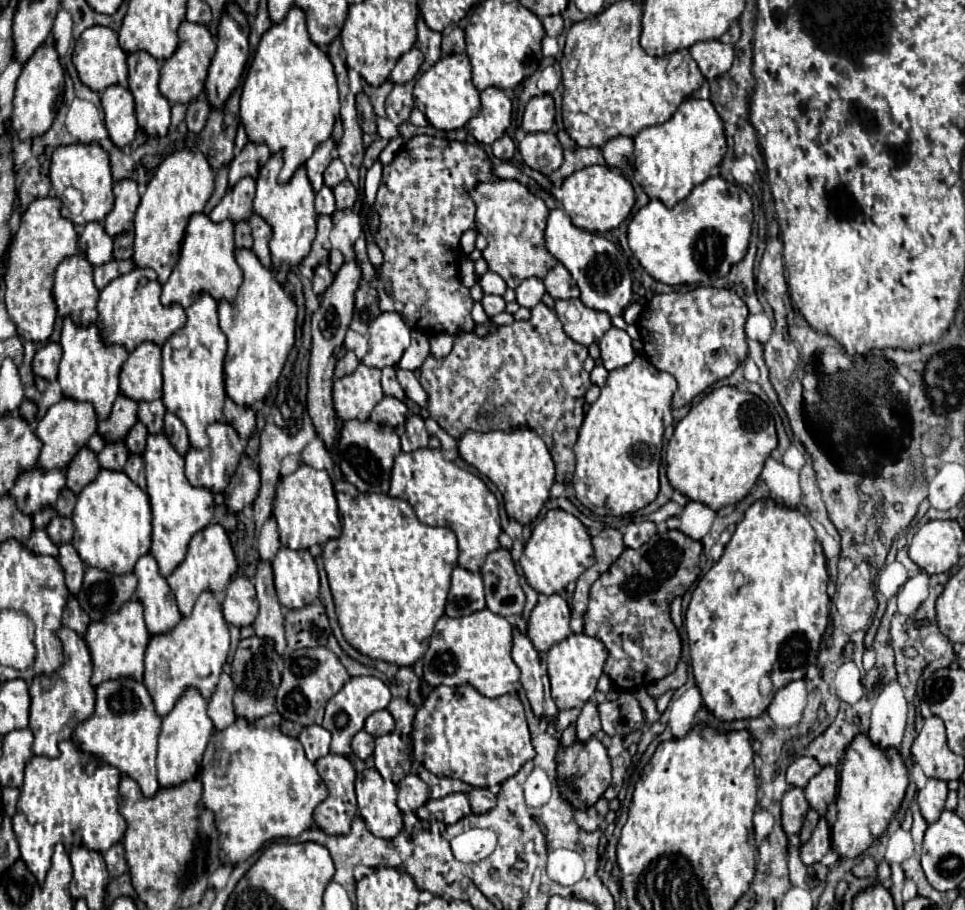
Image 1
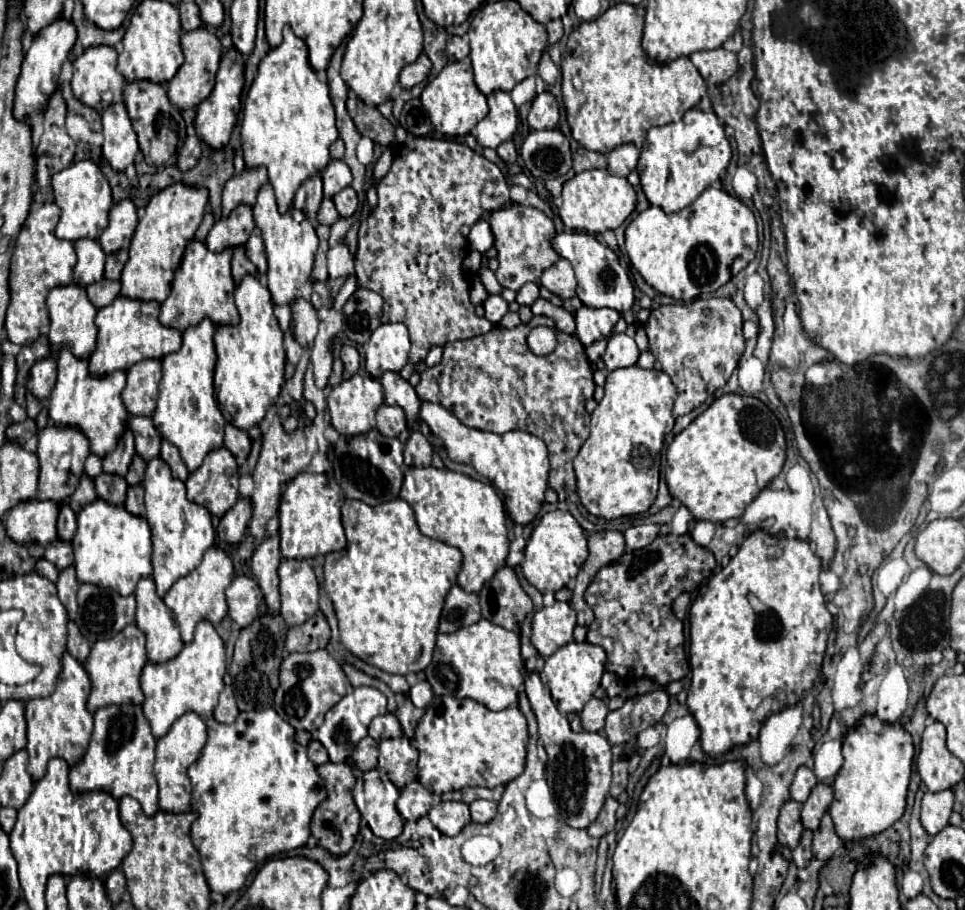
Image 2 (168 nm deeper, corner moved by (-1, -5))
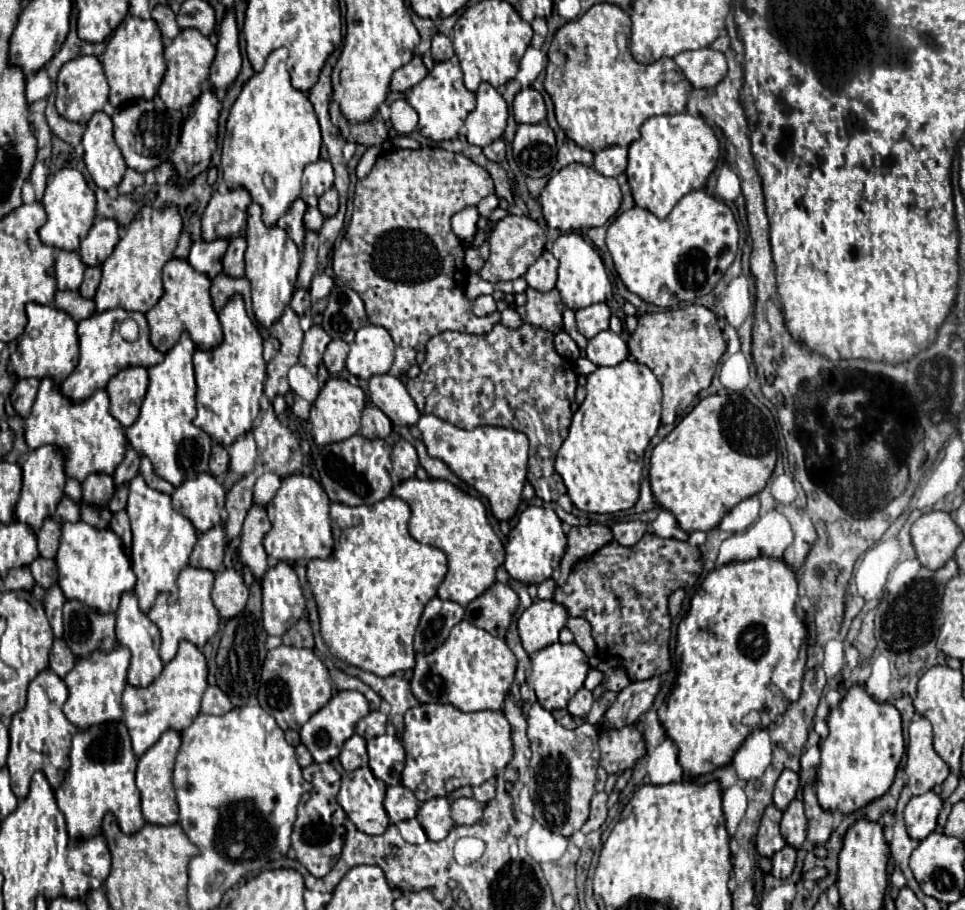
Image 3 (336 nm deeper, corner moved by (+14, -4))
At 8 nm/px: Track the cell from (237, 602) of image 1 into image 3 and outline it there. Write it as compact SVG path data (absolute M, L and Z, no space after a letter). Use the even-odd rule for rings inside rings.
M228 568L216 574L216 582L212 588L212 602L224 620L230 620L236 614L240 614L246 606L246 600L248 588L244 586L244 580L236 570Z

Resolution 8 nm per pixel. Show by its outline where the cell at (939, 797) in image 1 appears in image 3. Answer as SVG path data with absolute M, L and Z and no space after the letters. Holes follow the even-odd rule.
M934 790L920 796L912 796L904 810L908 834L916 840L924 840L930 832L934 832L940 808L942 808L942 800Z

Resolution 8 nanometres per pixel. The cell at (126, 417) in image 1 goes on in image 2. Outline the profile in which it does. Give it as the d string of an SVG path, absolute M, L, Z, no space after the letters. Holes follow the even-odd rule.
M131 429L125 431L121 437L117 449L103 459L103 471L115 471L115 475L125 475L127 467L131 465L131 459L135 455L135 445L133 445L133 433Z

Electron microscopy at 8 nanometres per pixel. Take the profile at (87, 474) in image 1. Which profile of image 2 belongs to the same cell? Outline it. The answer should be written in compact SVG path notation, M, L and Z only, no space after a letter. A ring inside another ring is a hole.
M83 475L79 487L75 489L75 493L73 493L71 499L69 499L69 507L71 507L75 513L79 513L87 503L93 503L95 499L97 499L97 493L95 493L93 479L89 479L87 475Z

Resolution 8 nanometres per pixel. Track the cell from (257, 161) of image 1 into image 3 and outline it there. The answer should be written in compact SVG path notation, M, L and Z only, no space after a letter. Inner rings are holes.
M232 188L226 194L214 192L202 214L202 238L234 238L244 232L246 208L252 202L246 188Z

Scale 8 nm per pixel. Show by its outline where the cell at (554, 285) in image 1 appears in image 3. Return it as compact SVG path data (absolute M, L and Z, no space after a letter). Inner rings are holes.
M544 250L542 256L528 268L524 278L528 286L534 290L540 290L540 292L552 290L558 280L558 260L548 250Z

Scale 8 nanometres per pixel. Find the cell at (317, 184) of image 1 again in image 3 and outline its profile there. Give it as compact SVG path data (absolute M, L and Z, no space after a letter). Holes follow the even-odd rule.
M296 198L292 202L292 206L286 210L286 214L278 220L278 226L284 228L288 232L288 236L298 244L298 248L302 248L304 242L304 224L302 224L302 216L306 210L306 202L302 198Z

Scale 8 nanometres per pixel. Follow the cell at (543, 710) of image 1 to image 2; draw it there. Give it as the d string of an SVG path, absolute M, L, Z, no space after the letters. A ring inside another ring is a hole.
M529 673L525 677L525 693L531 697L531 707L539 723L539 741L547 751L547 783L551 787L559 821L575 829L587 829L599 815L611 785L611 745L599 733L575 733L567 717L555 707L551 693L541 675Z

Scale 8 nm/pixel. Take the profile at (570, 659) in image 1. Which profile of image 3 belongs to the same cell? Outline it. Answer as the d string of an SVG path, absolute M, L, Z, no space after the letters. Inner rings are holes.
M556 642L552 646L546 646L544 650L538 650L536 654L532 654L530 662L532 662L532 672L528 676L528 684L534 686L538 702L546 710L566 708L568 700L584 686L584 680L586 680L586 676L590 672L588 656L574 642L572 644Z

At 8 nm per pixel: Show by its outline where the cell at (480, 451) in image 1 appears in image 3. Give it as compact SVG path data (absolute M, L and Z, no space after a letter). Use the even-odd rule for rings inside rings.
M422 414L418 428L422 430L422 440L428 448L428 454L446 462L446 466L460 480L486 496L492 514L498 520L510 520L516 514L528 472L528 438L522 432L500 426L478 426L474 430L462 430L434 414Z

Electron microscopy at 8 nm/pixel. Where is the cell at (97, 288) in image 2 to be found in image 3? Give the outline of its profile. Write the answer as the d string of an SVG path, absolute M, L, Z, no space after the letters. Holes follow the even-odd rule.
M66 290L66 292L56 292L54 298L54 306L68 312L76 322L80 322L80 318L88 318L88 314L92 314L96 310L94 300L80 296L78 290Z

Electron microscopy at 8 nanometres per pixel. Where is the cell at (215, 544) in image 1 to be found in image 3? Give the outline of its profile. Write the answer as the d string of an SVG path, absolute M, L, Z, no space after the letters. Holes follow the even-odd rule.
M186 566L176 580L176 586L178 586L176 592L158 594L154 606L148 610L148 618L158 624L162 634L162 646L160 646L162 662L170 662L176 656L180 640L190 640L192 644L202 648L216 634L220 616L210 600L212 584L214 584L214 572L206 568Z

